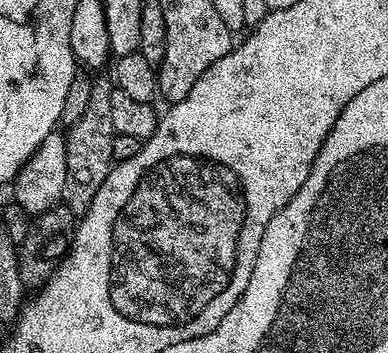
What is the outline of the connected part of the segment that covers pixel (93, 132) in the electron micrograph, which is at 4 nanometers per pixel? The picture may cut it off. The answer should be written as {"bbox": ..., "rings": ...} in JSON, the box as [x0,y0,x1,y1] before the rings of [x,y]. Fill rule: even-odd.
{"bbox":[64,74,115,216],"rings":[[[106,74],[98,75],[92,79],[89,101],[85,106],[84,115],[77,123],[71,126],[66,133],[67,154],[67,180],[64,192],[65,204],[70,207],[77,216],[86,213],[91,206],[93,196],[105,182],[105,177],[114,165],[113,140],[115,129],[113,128],[112,92],[115,89],[114,79]]]}

